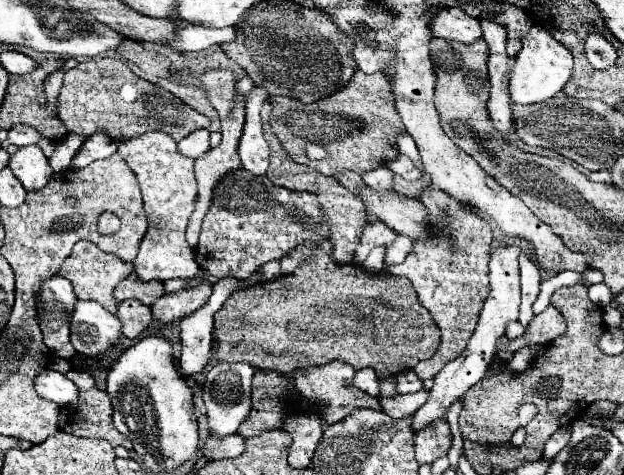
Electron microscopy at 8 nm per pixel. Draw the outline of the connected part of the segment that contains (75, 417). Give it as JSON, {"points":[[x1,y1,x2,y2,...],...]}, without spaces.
{"points":[[67,371,65,375,79,387,81,397,79,397,79,403,72,403,68,406,60,407,59,429,65,431,65,433,71,433,71,435,77,435,77,437,103,437,113,447,123,445,123,447,131,449,133,443,125,435,121,435,115,429,115,425,113,425,113,405,111,405,111,397,107,395,107,391,101,391,97,387,95,379,89,373,83,373,83,371]]}

